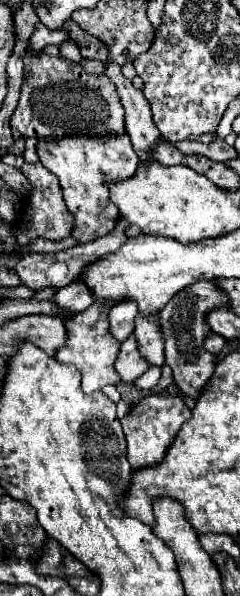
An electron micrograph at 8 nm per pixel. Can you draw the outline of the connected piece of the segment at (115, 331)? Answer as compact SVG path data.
M119 303L115 309L109 311L109 333L117 341L125 341L133 335L135 329L135 315L137 315L137 305L135 303Z

